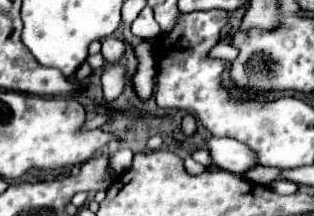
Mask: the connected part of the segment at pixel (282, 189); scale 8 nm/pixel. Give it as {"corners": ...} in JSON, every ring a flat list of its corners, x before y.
{"corners":[[272,181,270,183,270,189,272,191,276,191,278,195,294,195,296,191,298,191,298,185,296,183,292,183,292,181]]}

